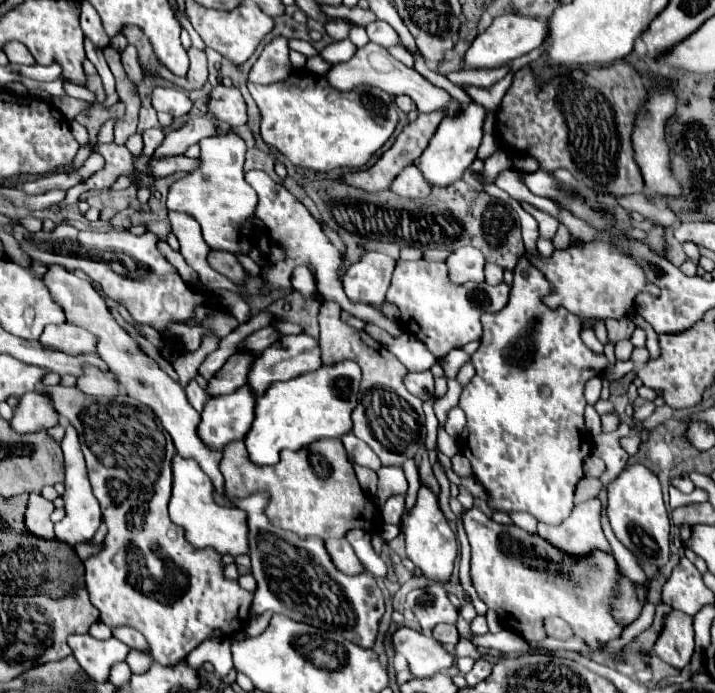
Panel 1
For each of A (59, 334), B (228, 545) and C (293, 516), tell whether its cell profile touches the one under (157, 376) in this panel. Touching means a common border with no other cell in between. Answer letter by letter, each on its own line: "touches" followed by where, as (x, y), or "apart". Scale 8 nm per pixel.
A: touches (88, 331)
B: touches (198, 467)
C: touches (222, 475)

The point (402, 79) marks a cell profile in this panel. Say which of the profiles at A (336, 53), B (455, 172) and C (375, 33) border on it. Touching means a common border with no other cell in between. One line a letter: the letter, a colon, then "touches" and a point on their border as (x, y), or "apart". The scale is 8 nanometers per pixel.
A: touches (346, 60)
B: touches (455, 113)
C: touches (378, 44)

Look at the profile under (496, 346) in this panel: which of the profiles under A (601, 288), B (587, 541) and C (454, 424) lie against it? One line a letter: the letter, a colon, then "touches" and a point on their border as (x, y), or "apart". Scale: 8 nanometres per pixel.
A: touches (551, 290)
B: touches (561, 521)
C: touches (465, 419)

